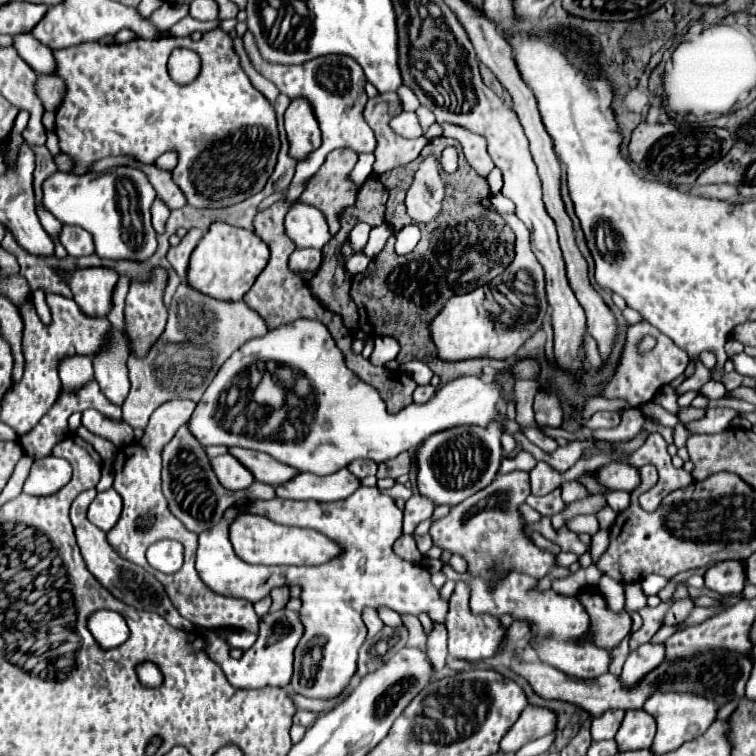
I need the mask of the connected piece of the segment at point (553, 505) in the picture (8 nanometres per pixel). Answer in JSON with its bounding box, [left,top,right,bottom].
[527,487,565,516]

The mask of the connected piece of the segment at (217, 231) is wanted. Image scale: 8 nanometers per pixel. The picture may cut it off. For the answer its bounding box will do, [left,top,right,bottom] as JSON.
[187,222,269,300]

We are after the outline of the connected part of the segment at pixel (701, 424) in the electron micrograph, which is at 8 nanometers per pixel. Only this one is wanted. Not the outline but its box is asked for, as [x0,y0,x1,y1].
[683,406,737,434]

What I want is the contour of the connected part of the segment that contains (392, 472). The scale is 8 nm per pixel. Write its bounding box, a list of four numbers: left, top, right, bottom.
[377,454,411,478]

